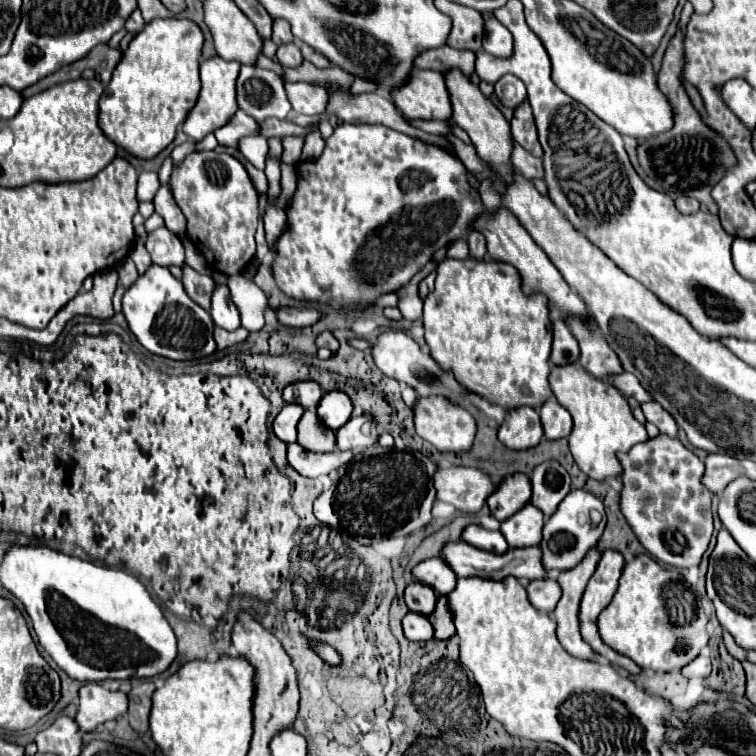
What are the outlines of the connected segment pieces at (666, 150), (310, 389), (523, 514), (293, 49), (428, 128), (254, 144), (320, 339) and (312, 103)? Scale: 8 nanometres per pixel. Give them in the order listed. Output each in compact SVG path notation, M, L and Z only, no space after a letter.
M689 1L686 2L682 11L681 19L679 19L679 27L675 37L669 41L669 47L663 55L663 63L661 69L657 73L659 77L659 89L665 93L669 105L673 107L673 129L659 133L651 139L639 141L637 145L637 159L639 165L643 167L643 171L647 173L647 177L655 179L657 187L665 193L673 193L673 195L687 195L687 197L695 197L701 205L705 205L711 213L717 213L717 205L711 199L711 195L707 195L707 185L709 191L713 189L713 183L717 183L717 179L721 179L723 171L735 163L733 153L729 151L729 145L725 143L725 139L721 139L715 131L709 131L709 127L705 127L705 123L701 121L701 117L697 115L697 111L693 109L689 97L685 95L683 87L681 87L681 67L683 67L683 35L685 35L685 27L689 23L689 17L693 15L693 6Z
M297 381L297 383L291 383L289 387L285 387L285 391L283 391L283 399L287 403L299 403L305 409L315 409L321 395L323 395L323 391L315 381Z
M527 503L521 511L517 511L513 517L501 523L501 533L509 547L519 547L511 543L529 543L529 547L537 545L537 539L541 539L541 527L543 527L543 515Z
M283 43L277 49L277 59L281 61L281 65L285 67L297 67L301 65L303 57L301 57L301 49L297 43Z
M409 121L413 127L425 131L425 133L433 133L433 135L445 135L445 133L451 133L449 131L449 125L445 121Z
M251 135L251 137L243 137L239 139L239 151L259 169L265 167L265 157L269 151L267 139L261 135Z
M331 331L321 333L316 339L316 345L317 347L327 347L327 349L331 349L333 353L339 349L339 341L333 337Z
M285 81L287 99L295 113L303 115L319 115L325 113L327 91L313 83L289 83Z

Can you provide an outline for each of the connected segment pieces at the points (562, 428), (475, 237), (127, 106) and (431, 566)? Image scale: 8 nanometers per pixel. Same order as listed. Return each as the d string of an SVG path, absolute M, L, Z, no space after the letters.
M555 399L545 403L539 411L541 423L543 423L543 437L549 441L563 439L573 429L573 419L565 407L561 407Z
M471 231L469 237L467 237L467 243L469 243L469 257L481 261L485 257L485 253L487 253L485 237L479 231Z
M155 19L135 35L121 61L117 63L111 83L99 99L99 127L117 147L137 159L153 159L173 141L177 127L185 121L185 115L199 95L201 45L203 33L187 19Z
M433 557L411 569L411 581L431 587L437 595L447 595L449 591L453 591L457 577L453 577L453 571L445 567L443 559Z

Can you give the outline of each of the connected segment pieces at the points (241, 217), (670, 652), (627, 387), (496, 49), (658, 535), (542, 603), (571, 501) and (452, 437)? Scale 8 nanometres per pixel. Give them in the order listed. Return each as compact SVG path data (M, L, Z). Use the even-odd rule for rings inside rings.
M193 151L183 161L173 165L171 171L171 193L181 207L187 219L187 237L193 245L203 253L209 267L223 275L239 275L255 257L255 229L259 225L257 211L257 191L253 191L253 183L245 171L245 167L227 153L217 151Z
M637 555L625 563L619 589L597 621L601 639L609 647L631 657L641 669L653 671L679 671L693 661L709 641L707 623L709 613L697 607L697 595L689 583L675 569L661 567L649 555Z
M629 373L615 375L615 377L609 379L609 383L615 385L623 395L635 397L637 403L649 403L649 401L653 401L653 397L649 395L649 391L645 391L645 389L641 387L641 383L639 383L633 375L629 375Z
M483 11L481 17L483 17L483 25L485 25L483 49L497 57L509 57L513 51L513 37L511 37L509 29L505 29L501 23L497 23L497 19L491 11Z
M665 433L633 445L627 453L619 455L619 461L623 467L623 489L619 507L639 543L665 565L699 565L713 533L711 491L701 483L705 475L705 463L677 437L669 437ZM667 531L681 533L685 537L685 545L681 551L671 551L671 547L663 539Z
M541 577L541 579L533 579L527 585L527 593L529 593L529 601L533 603L533 607L537 607L537 611L551 613L553 607L557 605L557 599L561 597L561 587L555 579Z
M583 489L571 491L559 503L557 511L545 521L545 527L543 527L543 539L539 543L539 549L541 549L541 563L543 563L545 571L547 573L561 573L561 571L573 569L599 543L599 539L603 535L603 529L605 529L603 503L595 495L591 495ZM593 511L597 511L601 515L597 525L593 525L593 521L591 521Z
M439 395L419 397L415 401L413 421L415 421L417 433L439 451L467 451L467 449L471 449L473 437L475 437L475 431L477 431L475 419L467 409L463 409L461 405L451 403L449 399L443 399Z

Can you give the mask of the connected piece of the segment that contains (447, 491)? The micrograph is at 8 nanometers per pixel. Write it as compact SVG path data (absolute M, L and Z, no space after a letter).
M475 467L437 469L435 489L437 499L455 505L463 513L477 513L487 497L497 489L487 473Z

